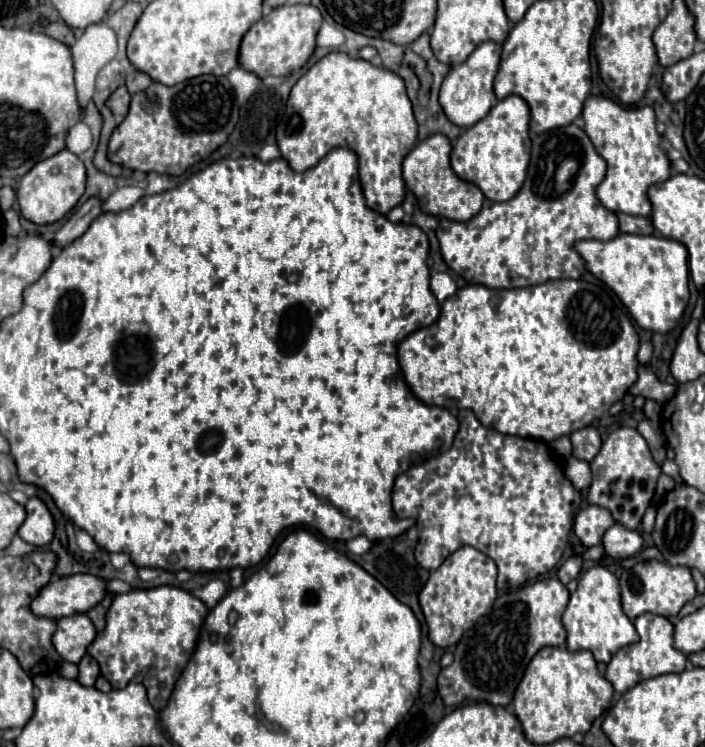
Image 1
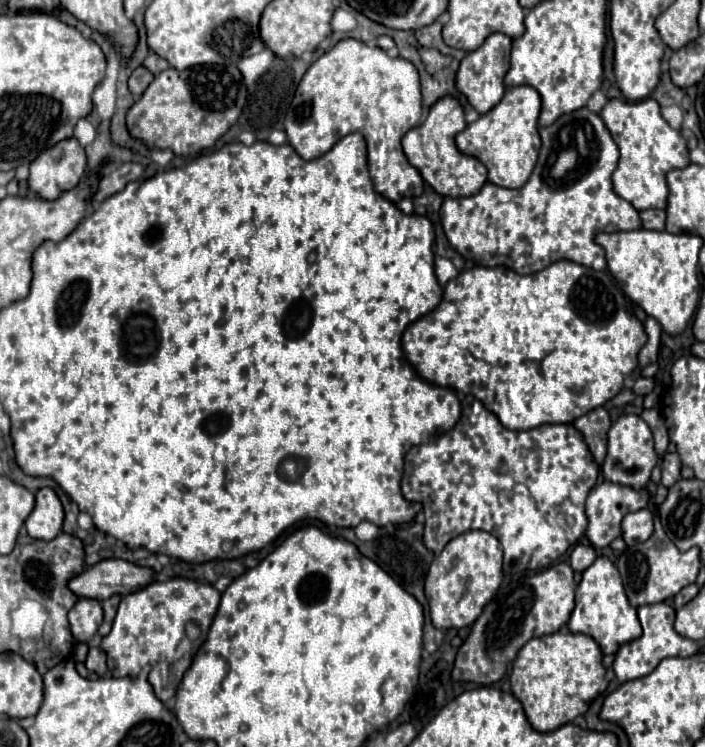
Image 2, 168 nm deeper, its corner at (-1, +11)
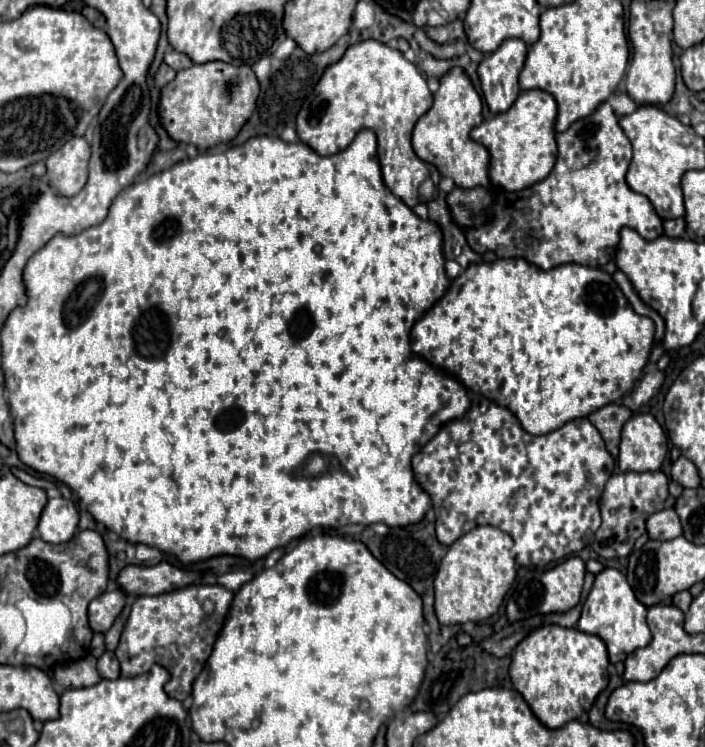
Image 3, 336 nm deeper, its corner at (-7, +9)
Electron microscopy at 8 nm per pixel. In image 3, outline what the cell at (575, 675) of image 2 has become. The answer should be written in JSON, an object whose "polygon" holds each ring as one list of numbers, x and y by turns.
{"polygon":[[541,626,533,630,523,642,513,652,511,668,509,668,511,682,515,690,525,698,533,714,541,720,543,726,547,728,561,728,563,724,577,720,583,712,589,712,595,698,599,696,601,690,607,688,609,684,609,654,601,638,593,634,585,634,575,628,563,628,563,626]]}

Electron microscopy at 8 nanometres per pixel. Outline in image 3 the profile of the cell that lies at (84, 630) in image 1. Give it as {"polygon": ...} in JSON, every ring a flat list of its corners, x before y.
{"polygon":[[121,590,105,592,89,604,89,626,93,632,107,632,125,604]]}

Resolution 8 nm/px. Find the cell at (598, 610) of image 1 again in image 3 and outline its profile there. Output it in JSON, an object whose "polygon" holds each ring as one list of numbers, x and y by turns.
{"polygon":[[605,568,595,576,593,588,583,604,577,626,581,632,599,636,607,646,609,660,617,664,625,660,627,654,631,654,633,650,643,648,651,642,651,632,645,622,645,616,647,616,647,608,635,598,631,586,627,584,627,578,615,568]]}

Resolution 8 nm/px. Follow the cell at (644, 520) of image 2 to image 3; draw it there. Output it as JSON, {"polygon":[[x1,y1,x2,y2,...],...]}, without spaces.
{"polygon":[[673,508,651,514,645,526,647,526,647,534,651,540,671,540,681,534,681,524]]}

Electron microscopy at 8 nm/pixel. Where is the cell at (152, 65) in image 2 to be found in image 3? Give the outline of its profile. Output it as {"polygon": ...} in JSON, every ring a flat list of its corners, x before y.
{"polygon":[[169,50,169,52,165,54,165,64,171,66,173,70,183,70,183,68,189,68,189,66,191,66,191,60,189,60,185,54,181,54,181,52]]}

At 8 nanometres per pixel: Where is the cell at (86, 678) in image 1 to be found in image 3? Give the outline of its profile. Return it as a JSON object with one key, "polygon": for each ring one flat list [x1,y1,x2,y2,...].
{"polygon":[[103,652,103,656,97,660,97,670,99,670,101,678,109,678,109,680,119,678,119,662,117,662,115,654]]}

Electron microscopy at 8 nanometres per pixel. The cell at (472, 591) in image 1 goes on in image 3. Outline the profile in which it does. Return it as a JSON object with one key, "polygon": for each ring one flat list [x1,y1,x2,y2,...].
{"polygon":[[477,526,455,540,435,576,435,614,445,626,479,622,493,616,517,576,513,540,495,526]]}

